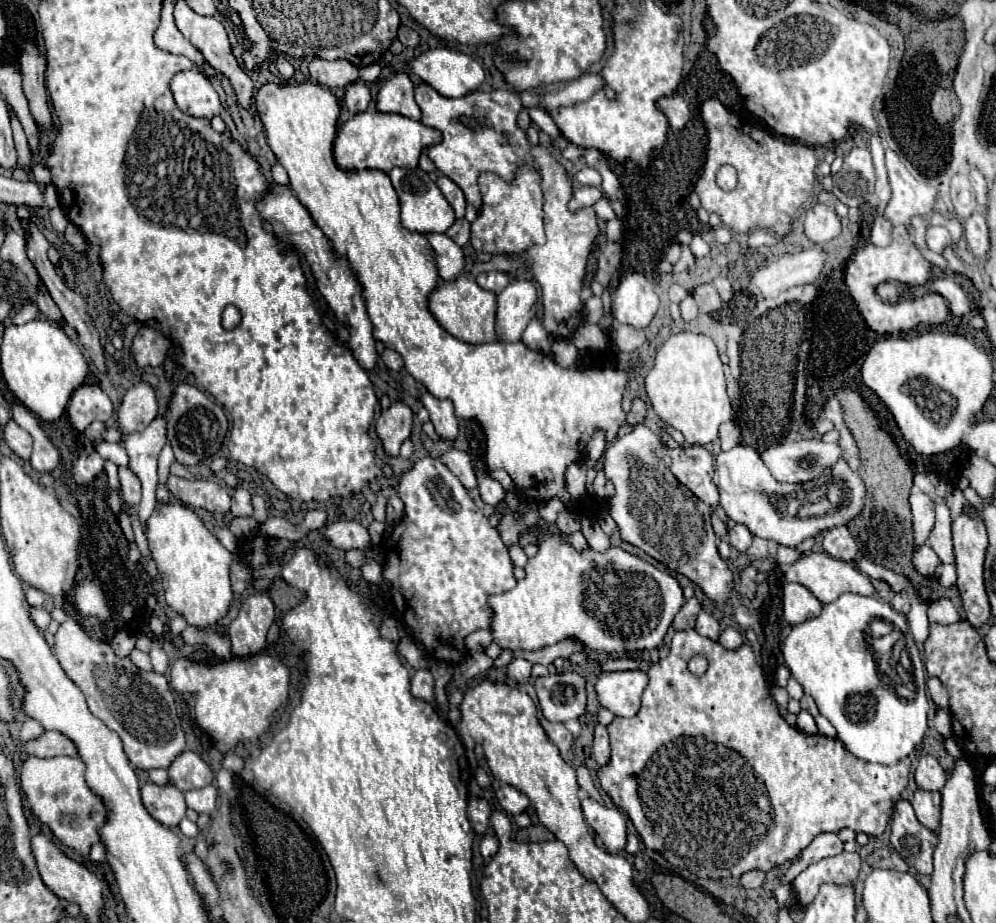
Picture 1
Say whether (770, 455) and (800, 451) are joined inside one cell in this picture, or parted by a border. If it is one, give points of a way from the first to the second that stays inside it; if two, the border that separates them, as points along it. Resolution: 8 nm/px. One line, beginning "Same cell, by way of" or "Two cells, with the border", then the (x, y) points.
Same cell, by way of (785, 451)

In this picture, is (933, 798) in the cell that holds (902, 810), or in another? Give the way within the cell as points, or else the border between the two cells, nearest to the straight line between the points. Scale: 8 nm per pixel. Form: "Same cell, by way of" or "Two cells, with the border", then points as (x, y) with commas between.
Two cells, with the border (911, 802), (917, 820), (919, 820), (919, 822), (921, 822), (921, 824), (923, 824), (925, 828), (931, 830), (931, 832), (938, 833)

